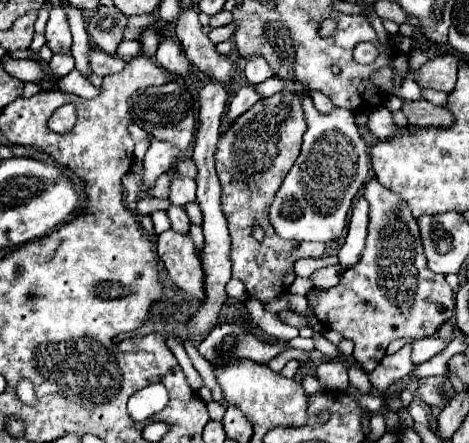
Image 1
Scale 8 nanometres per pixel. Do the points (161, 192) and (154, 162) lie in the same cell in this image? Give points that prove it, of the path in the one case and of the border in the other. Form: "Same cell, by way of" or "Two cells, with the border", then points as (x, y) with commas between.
Two cells, with the border (149, 194), (154, 189), (157, 179), (162, 174), (168, 172), (168, 170), (171, 169), (171, 167), (175, 167)

